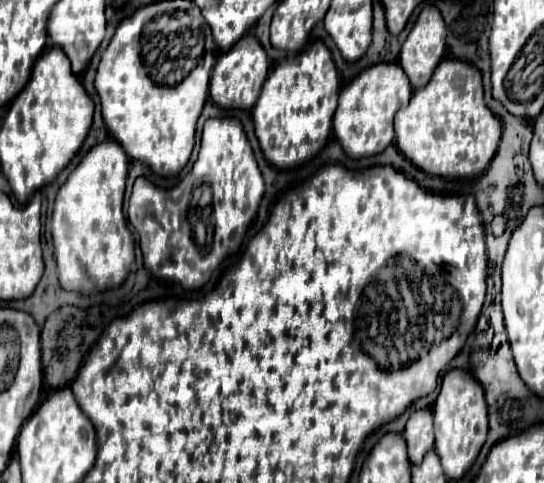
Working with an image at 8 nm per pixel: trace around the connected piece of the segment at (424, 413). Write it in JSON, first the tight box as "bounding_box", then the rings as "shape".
{"bounding_box":[403,409,433,465],"shape":[[[429,409],[415,411],[403,431],[411,465],[419,465],[425,453],[433,449],[433,417]]]}

